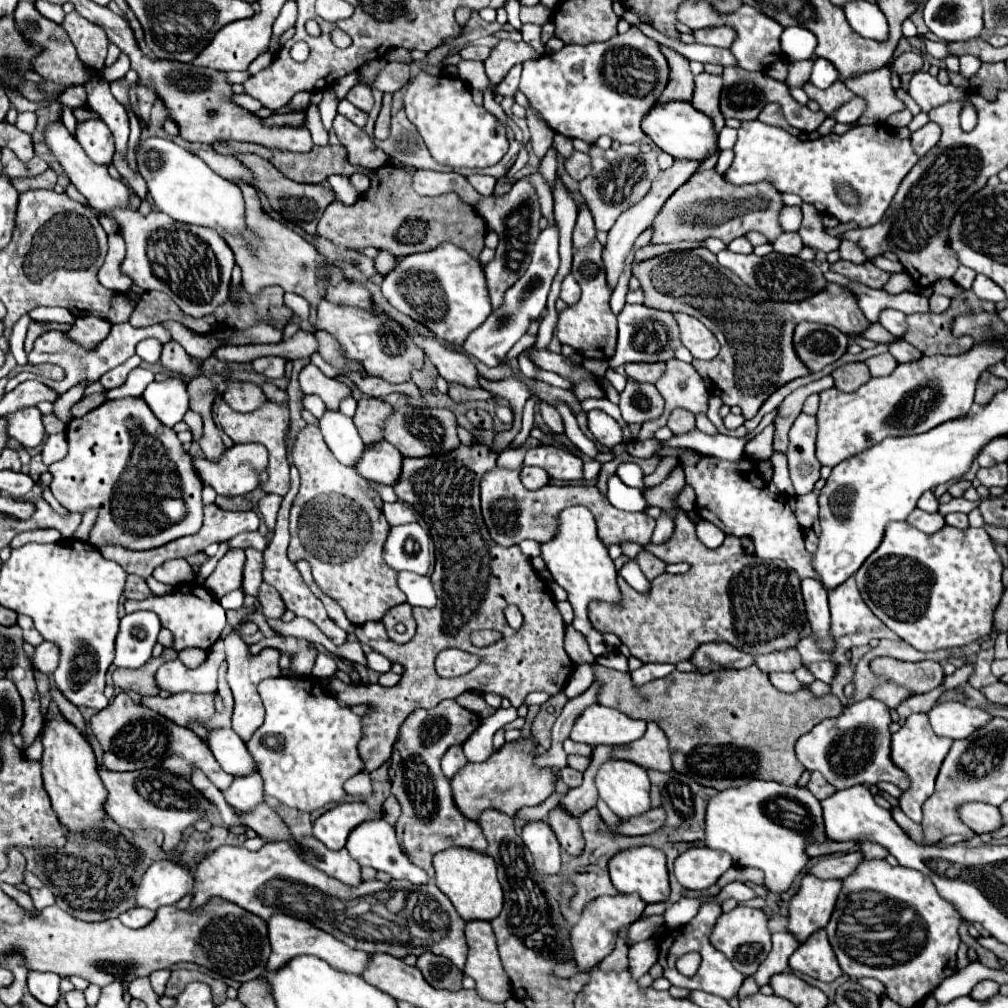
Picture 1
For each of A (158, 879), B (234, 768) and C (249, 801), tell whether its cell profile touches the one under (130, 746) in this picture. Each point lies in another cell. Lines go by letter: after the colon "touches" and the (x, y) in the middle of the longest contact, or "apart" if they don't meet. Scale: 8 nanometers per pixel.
A: apart
B: touches (216, 760)
C: touches (229, 785)

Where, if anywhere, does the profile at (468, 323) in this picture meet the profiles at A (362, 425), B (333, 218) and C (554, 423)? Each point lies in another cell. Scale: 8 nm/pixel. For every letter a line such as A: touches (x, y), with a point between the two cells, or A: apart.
A: apart
B: touches (438, 246)
C: apart

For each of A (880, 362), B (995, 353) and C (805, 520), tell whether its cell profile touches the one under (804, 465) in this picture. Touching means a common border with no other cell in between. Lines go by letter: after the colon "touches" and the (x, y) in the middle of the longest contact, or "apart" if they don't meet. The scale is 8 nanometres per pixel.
A: apart
B: touches (815, 443)
C: touches (804, 494)

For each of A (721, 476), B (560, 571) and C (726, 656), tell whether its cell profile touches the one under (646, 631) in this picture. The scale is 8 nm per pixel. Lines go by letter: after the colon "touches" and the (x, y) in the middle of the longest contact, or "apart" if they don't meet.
A: touches (783, 562)
B: touches (607, 602)
C: touches (724, 641)

